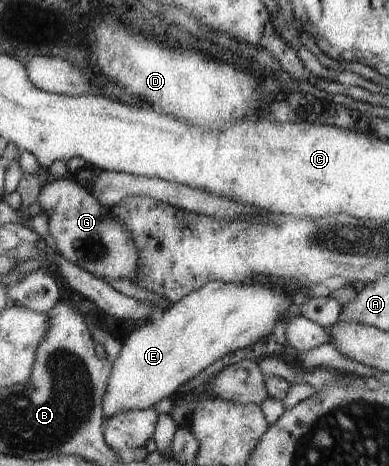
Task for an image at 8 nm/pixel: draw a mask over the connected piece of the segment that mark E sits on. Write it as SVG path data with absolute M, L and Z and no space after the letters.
M213 280L190 291L157 316L151 317L145 325L125 335L125 339L121 341L121 349L111 361L112 370L102 395L104 420L117 412L151 408L163 397L173 398L177 395L176 389L181 383L194 377L215 360L269 335L275 323L284 319L290 311L288 305L294 306L290 303L289 296L275 284L270 286L258 282L242 285L241 282L225 283Z

